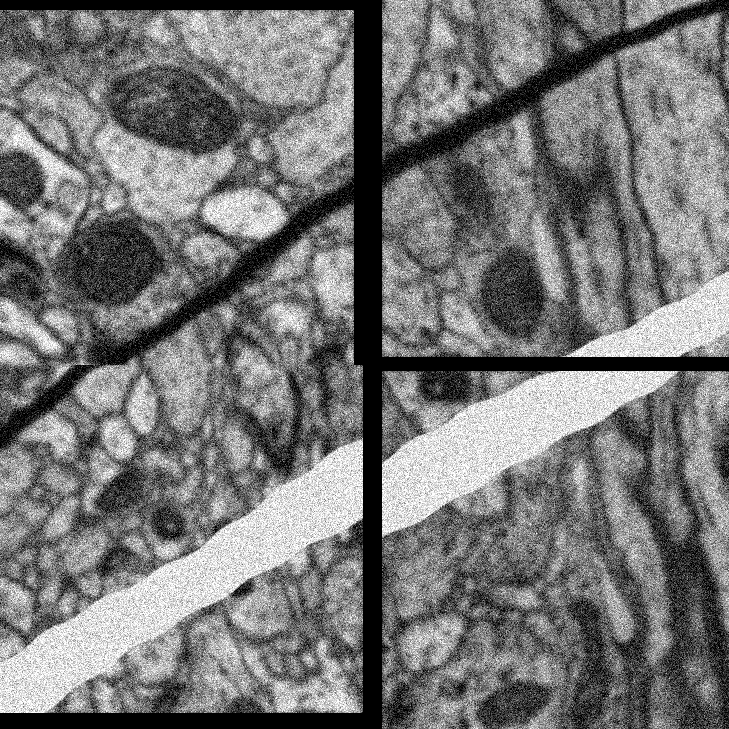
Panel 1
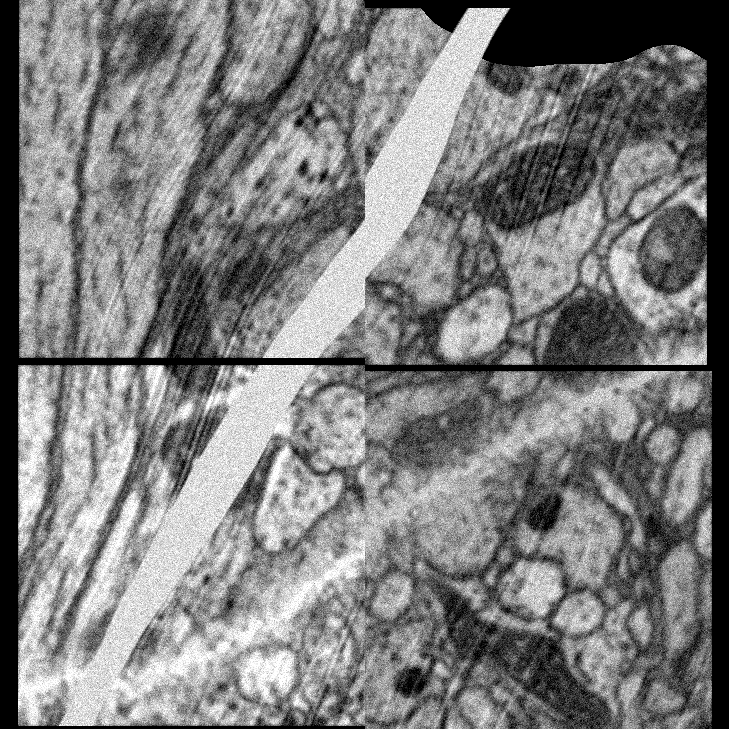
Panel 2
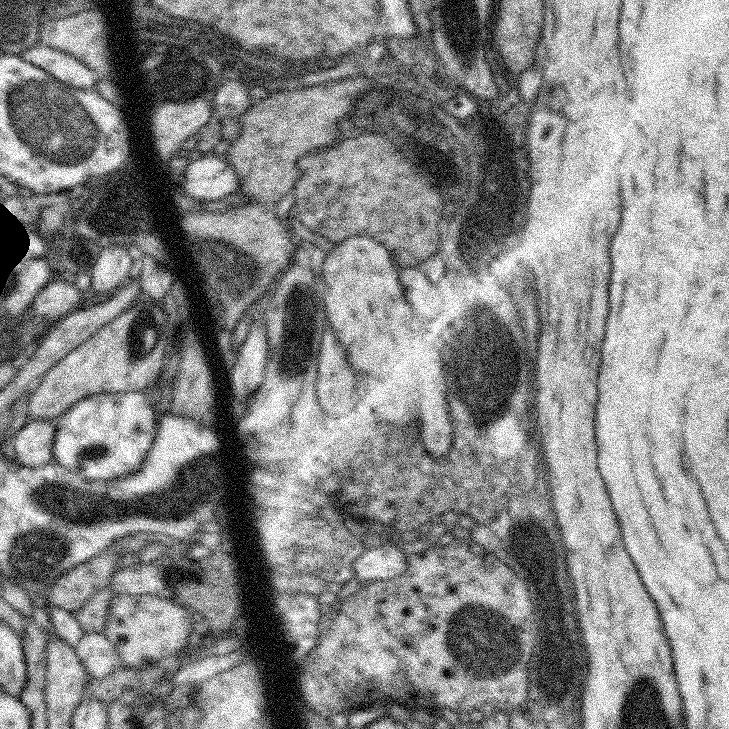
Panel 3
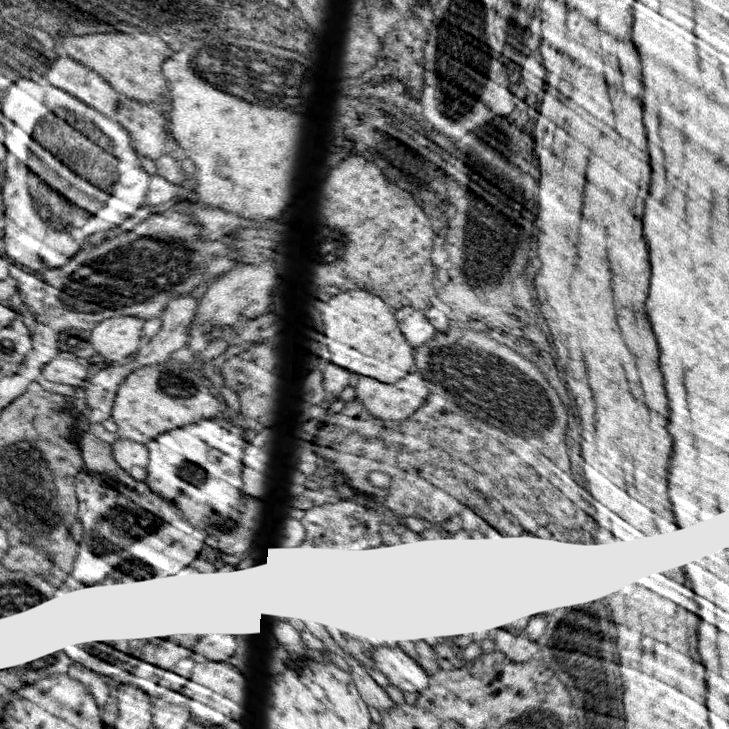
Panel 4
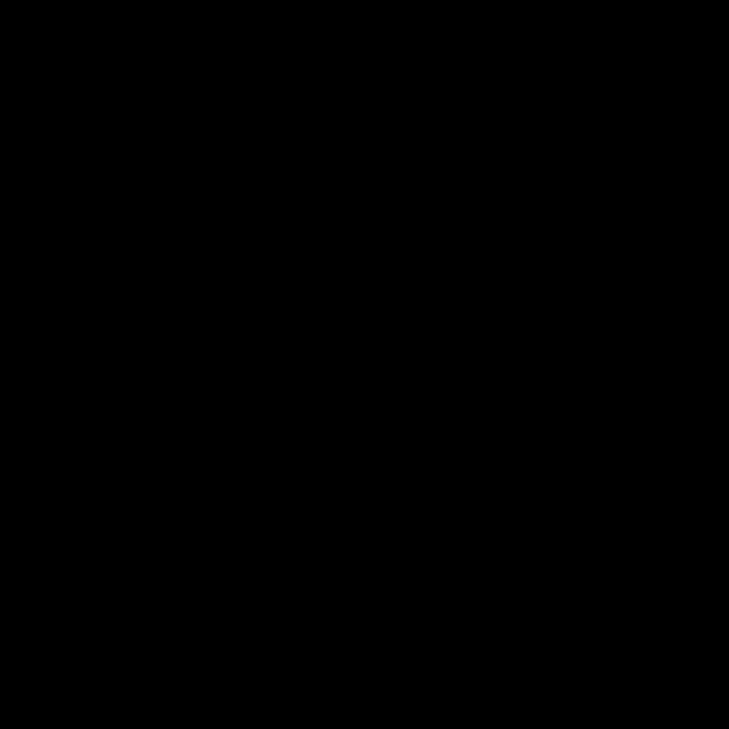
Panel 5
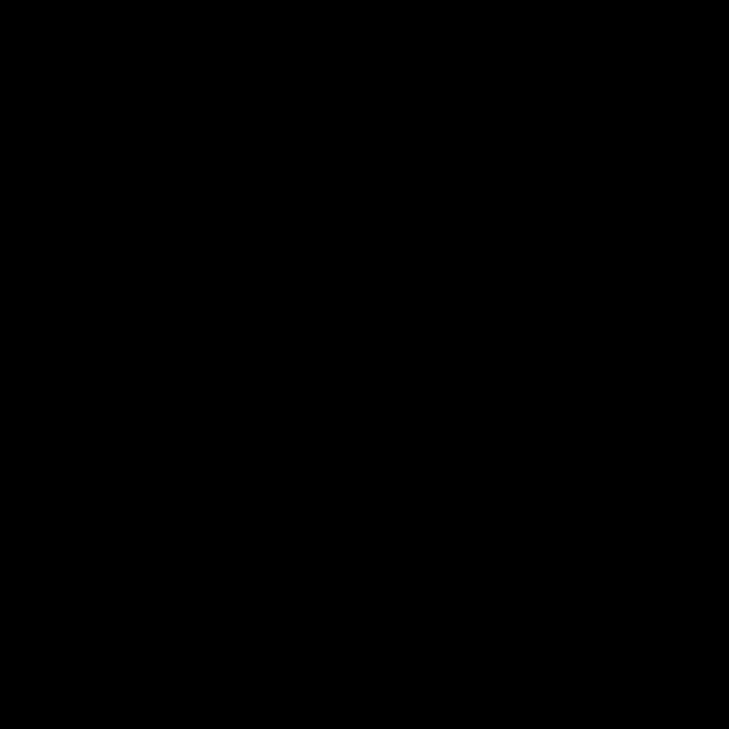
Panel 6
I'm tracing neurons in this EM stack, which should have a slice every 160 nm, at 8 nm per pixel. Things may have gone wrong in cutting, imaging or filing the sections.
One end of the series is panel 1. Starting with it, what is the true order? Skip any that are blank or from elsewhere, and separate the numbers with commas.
1, 2, 3, 4

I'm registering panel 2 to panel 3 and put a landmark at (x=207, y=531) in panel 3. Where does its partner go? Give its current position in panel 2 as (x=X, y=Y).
(x=444, y=653)

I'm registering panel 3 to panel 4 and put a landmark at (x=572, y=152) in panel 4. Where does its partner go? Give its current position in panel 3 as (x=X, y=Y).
(x=561, y=144)

